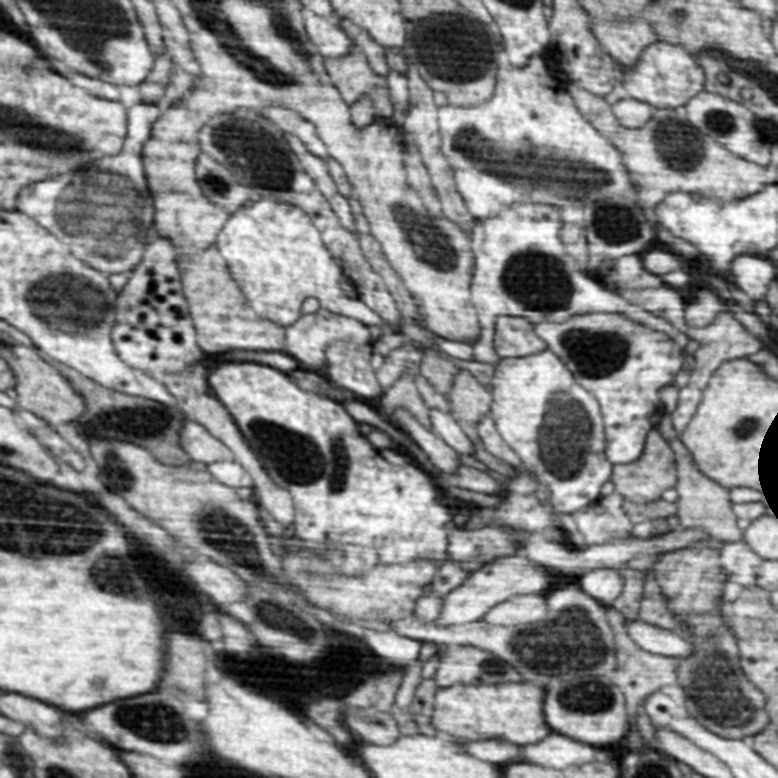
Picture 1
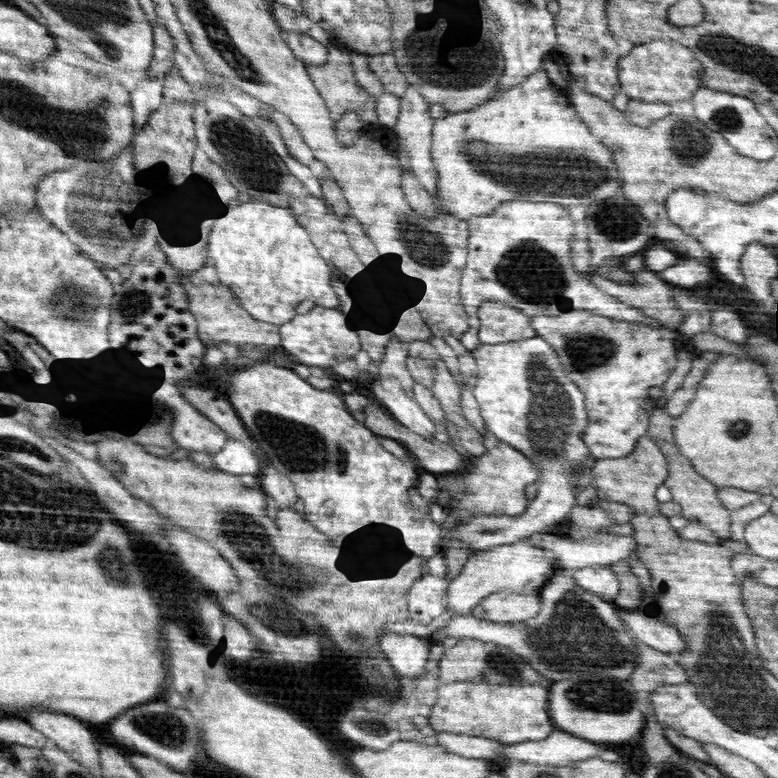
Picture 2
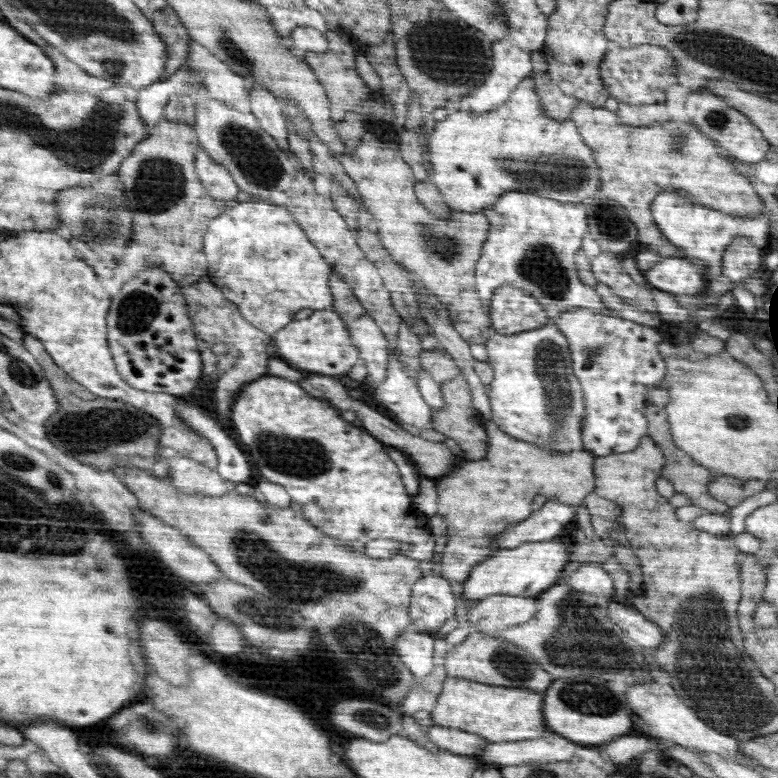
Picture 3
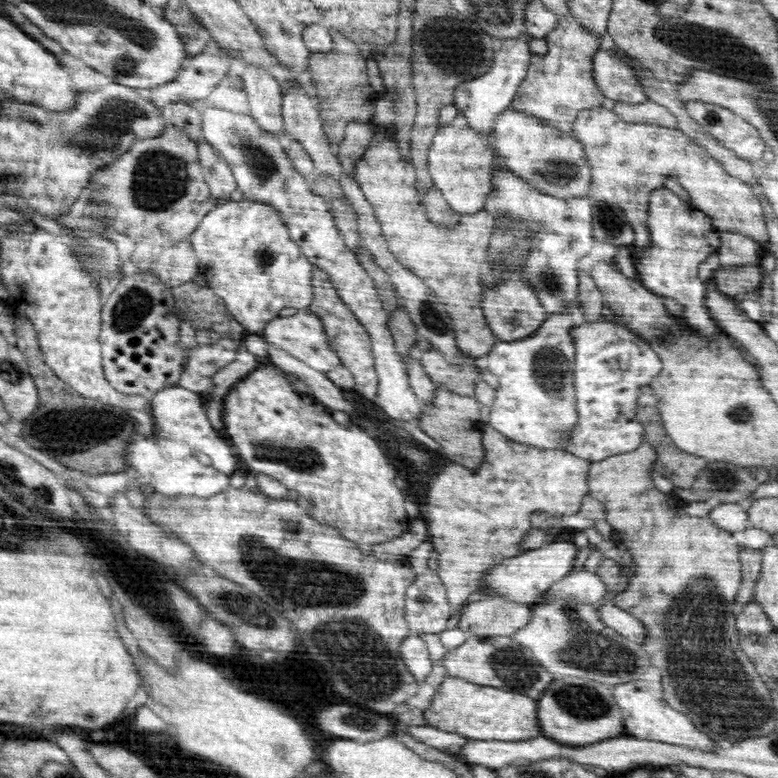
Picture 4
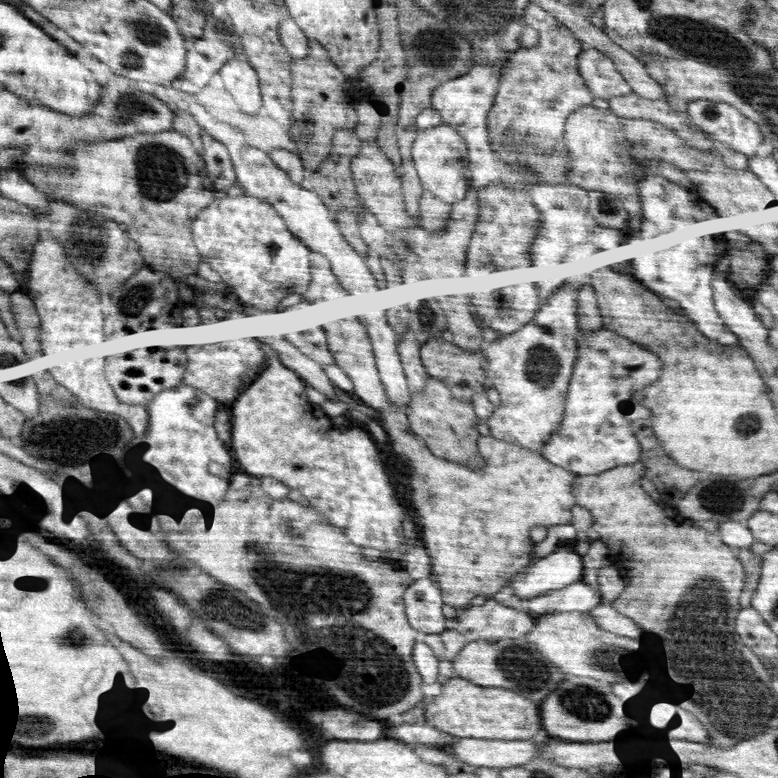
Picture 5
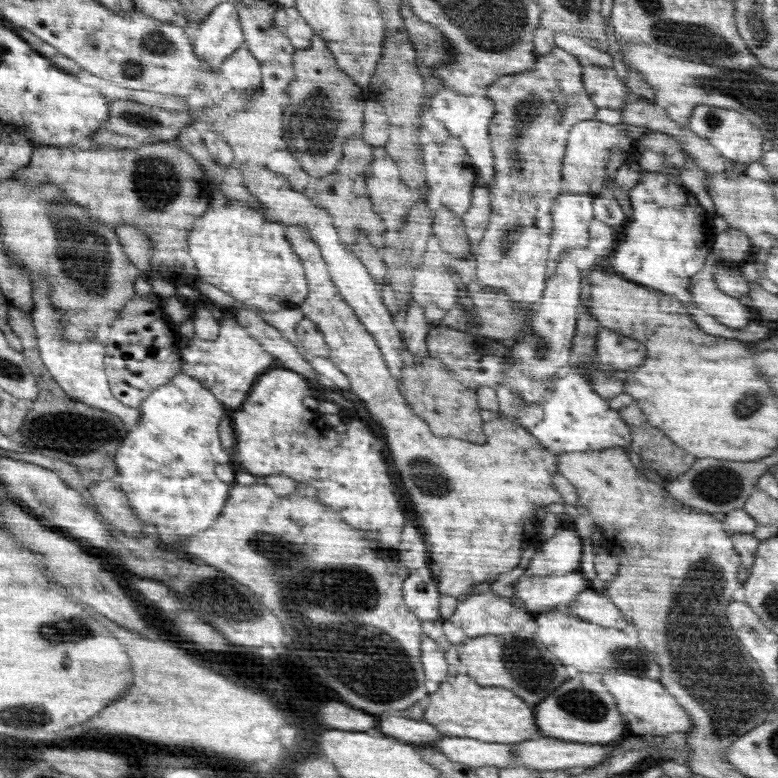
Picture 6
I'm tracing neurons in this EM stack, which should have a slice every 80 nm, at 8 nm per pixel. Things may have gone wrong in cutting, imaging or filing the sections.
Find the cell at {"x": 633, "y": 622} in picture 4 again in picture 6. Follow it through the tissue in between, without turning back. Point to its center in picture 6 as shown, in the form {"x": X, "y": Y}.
{"x": 594, "y": 605}

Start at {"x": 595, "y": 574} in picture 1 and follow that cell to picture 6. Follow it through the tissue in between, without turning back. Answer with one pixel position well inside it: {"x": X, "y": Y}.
{"x": 539, "y": 594}

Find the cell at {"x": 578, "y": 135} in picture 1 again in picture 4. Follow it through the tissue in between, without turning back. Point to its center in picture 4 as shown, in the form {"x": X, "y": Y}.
{"x": 463, "y": 164}

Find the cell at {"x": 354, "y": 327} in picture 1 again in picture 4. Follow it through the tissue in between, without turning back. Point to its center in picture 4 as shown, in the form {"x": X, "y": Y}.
{"x": 302, "y": 335}

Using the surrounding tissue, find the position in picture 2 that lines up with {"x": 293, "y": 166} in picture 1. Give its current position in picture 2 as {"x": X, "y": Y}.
{"x": 282, "y": 169}

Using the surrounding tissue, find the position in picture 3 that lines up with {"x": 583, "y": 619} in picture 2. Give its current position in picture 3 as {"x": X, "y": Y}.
{"x": 581, "y": 619}

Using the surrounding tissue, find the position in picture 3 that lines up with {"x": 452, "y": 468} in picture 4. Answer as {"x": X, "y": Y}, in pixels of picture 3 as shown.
{"x": 453, "y": 457}

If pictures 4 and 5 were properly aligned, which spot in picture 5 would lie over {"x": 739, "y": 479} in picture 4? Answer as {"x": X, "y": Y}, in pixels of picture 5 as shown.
{"x": 739, "y": 497}

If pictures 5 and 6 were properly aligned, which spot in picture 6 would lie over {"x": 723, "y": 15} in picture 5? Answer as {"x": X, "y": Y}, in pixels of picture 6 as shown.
{"x": 730, "y": 21}

